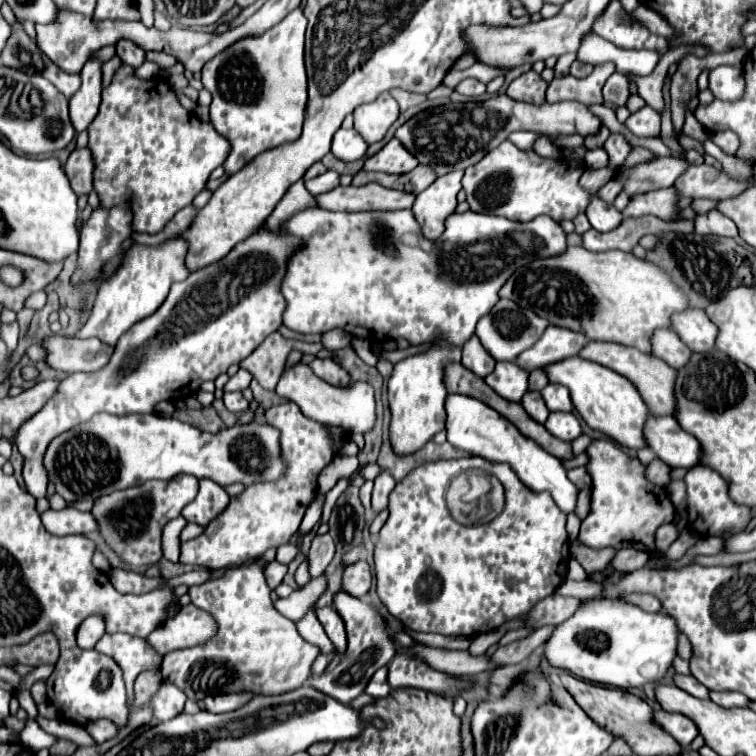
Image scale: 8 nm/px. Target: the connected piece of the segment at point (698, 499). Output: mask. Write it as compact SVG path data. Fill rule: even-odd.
M694 467L684 477L686 483L686 503L688 503L688 525L702 537L720 537L720 535L736 535L744 531L752 519L750 507L736 505L728 495L728 483L710 467Z

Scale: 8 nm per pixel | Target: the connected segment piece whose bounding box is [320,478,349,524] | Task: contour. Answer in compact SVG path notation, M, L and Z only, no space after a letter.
M341 479L337 484L326 494L326 499L324 503L324 509L322 513L322 519L320 520L321 524L327 523L332 509L334 508L337 499L340 495L346 490L349 485L349 479Z

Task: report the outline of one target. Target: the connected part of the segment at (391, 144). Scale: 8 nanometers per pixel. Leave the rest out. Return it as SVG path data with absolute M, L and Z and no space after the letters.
M390 139L374 157L364 161L364 171L382 171L382 173L408 173L416 167L416 157L408 155L404 145L398 139Z

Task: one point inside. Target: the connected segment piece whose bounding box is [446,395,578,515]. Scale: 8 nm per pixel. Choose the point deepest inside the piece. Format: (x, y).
(473, 427)

